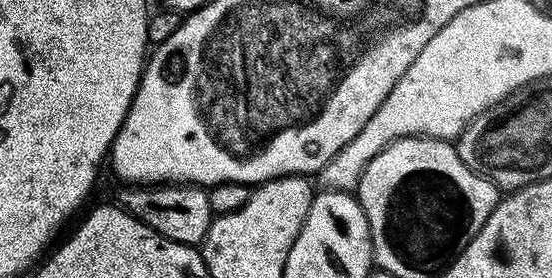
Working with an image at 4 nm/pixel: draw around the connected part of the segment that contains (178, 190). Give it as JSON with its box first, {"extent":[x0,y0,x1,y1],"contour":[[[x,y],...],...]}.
{"extent":[118,185,213,244],"contour":[[[127,185],[122,188],[118,202],[123,210],[137,217],[149,229],[161,233],[178,243],[202,244],[209,229],[213,214],[210,209],[210,197],[204,188],[198,185]]]}

